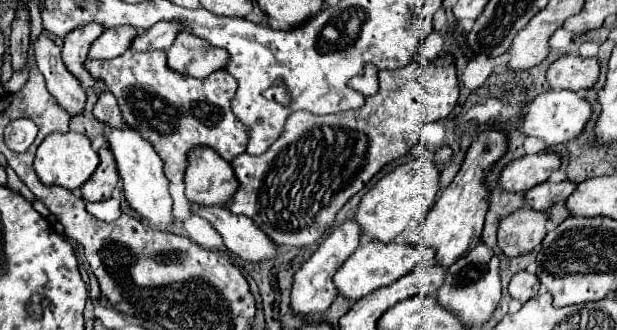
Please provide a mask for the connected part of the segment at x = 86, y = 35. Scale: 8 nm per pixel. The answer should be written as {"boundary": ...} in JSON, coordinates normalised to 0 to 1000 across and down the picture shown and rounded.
{"boundary":[[[144,73],[135,79],[128,91],[118,91],[102,133],[102,194],[105,206],[131,248],[131,261],[138,273],[154,261],[154,236],[147,236],[147,224],[141,224],[138,188],[141,188],[141,158],[144,139],[151,133],[151,121],[167,97],[167,85],[160,73]]]}

